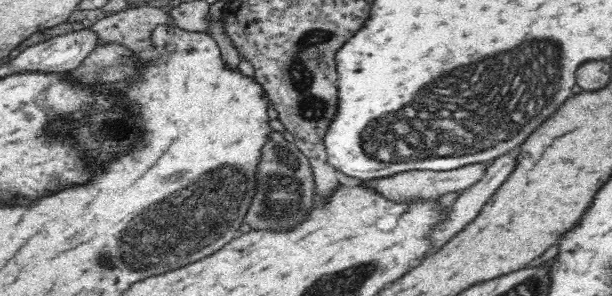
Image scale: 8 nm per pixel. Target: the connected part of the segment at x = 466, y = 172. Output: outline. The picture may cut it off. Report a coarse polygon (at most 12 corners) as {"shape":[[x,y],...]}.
{"shape":[[486,162],[412,170],[370,183],[392,201],[432,199],[472,187]]}

